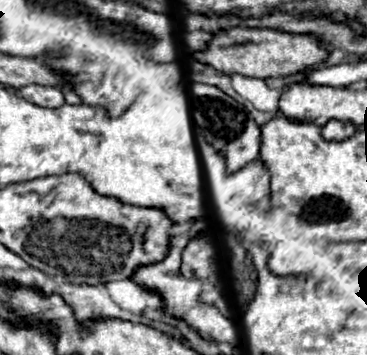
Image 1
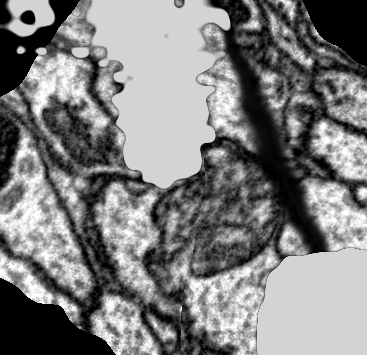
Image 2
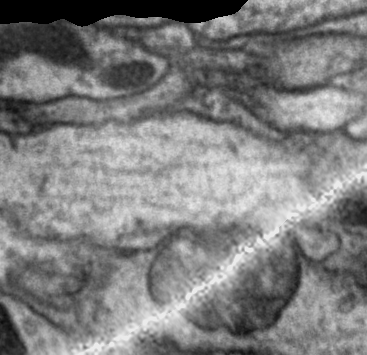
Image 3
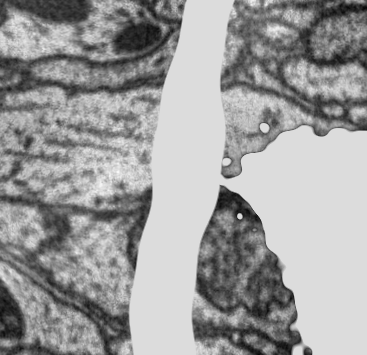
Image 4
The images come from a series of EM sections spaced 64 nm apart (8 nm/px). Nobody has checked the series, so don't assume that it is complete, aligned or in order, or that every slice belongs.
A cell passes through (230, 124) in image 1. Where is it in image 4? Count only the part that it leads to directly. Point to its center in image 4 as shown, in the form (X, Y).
(334, 110)

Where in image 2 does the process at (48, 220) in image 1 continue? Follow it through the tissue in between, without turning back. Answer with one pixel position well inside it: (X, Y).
(56, 83)

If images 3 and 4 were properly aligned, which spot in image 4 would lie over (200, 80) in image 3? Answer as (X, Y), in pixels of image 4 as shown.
(244, 50)

